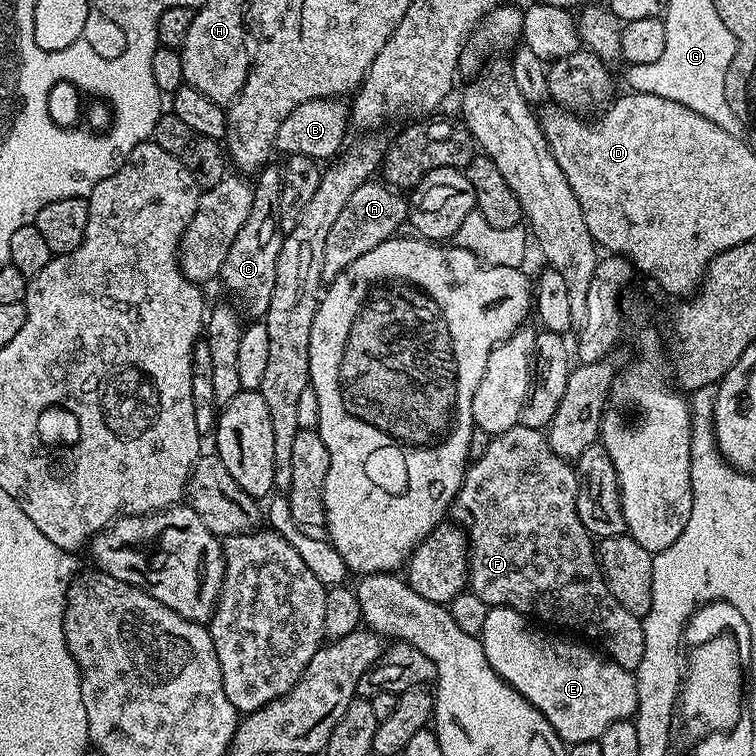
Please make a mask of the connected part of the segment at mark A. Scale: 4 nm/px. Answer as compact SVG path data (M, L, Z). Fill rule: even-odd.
M373 178L358 186L358 190L350 194L346 206L342 206L342 214L338 214L334 226L330 226L330 235L326 238L326 254L322 256L325 281L330 282L335 276L342 274L342 270L346 270L346 266L350 266L354 258L362 258L366 250L374 250L374 246L397 235L403 229L400 227L408 224L409 203L409 197L403 191L379 179Z

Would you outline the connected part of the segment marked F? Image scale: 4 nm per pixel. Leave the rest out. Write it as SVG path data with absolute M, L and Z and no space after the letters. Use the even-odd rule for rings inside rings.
M518 423L510 430L493 436L490 446L486 446L486 454L482 454L482 458L469 463L467 470L464 472L462 486L458 490L450 509L451 519L463 526L468 533L468 584L470 585L470 591L478 594L478 598L482 598L482 602L486 602L493 608L513 608L524 616L535 618L537 621L549 620L552 624L565 624L568 628L581 628L589 636L589 638L587 637L589 641L597 640L601 644L599 647L602 649L603 655L628 672L635 673L636 668L642 662L642 654L646 650L644 625L639 617L630 614L630 611L620 605L616 598L605 594L604 575L597 560L597 545L594 543L593 536L586 530L586 526L582 526L582 522L578 518L577 498L578 482L576 481L575 467L569 461L563 460L558 454L554 454L547 435L541 429L522 426Z

